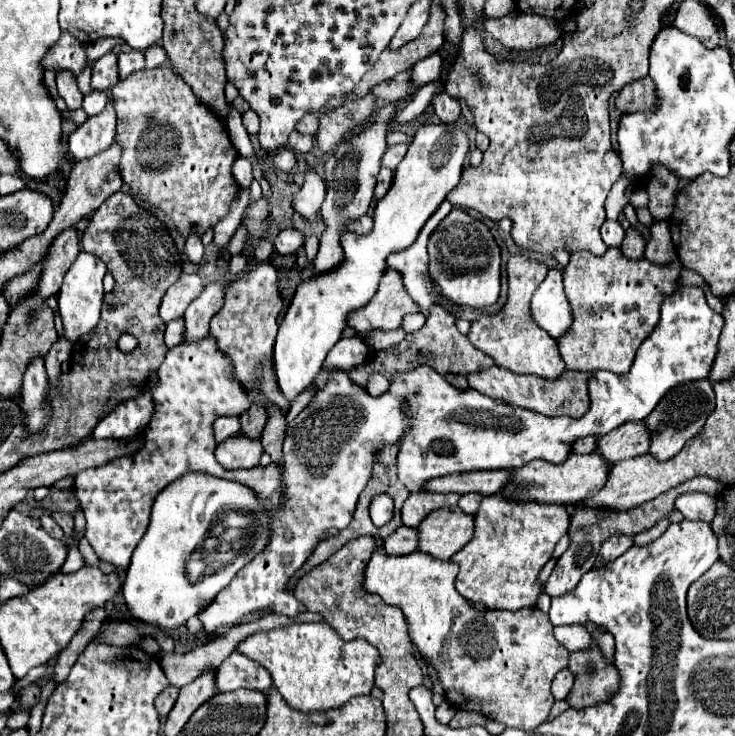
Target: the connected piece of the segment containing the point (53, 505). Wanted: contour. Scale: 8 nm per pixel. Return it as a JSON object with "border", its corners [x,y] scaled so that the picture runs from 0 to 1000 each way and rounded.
{"border":[[[71,663],[68,671],[57,679],[57,690],[63,696],[93,696],[101,698],[106,693],[106,677],[98,666],[76,666]]]}

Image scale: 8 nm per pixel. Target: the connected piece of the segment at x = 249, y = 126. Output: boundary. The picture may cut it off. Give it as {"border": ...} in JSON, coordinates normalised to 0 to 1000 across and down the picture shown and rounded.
{"border":[[[335,149],[335,152],[329,155],[329,168],[332,168],[332,174],[335,174],[337,182],[351,182],[351,168],[354,168],[354,163],[351,163],[348,152]]]}

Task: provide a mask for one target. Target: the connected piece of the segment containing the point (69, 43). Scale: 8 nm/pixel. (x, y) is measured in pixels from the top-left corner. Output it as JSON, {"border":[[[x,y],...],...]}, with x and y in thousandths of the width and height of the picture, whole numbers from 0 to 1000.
{"border":[[[84,43],[82,57],[60,79],[60,90],[76,95],[98,95],[101,101],[109,101],[117,92],[114,60],[109,60],[109,54],[103,54],[101,49]]]}

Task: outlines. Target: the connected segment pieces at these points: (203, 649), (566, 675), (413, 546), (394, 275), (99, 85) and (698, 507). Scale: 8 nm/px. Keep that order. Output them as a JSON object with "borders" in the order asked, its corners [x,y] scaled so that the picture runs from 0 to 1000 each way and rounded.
{"borders":[[[[414,832],[411,837],[403,837],[403,840],[392,840],[392,837],[373,837],[373,834],[362,834],[359,840],[354,842],[346,842],[346,845],[337,845],[337,848],[327,848],[321,853],[316,853],[313,859],[307,859],[302,867],[286,872],[286,875],[278,875],[278,878],[269,878],[264,880],[261,886],[253,886],[253,889],[239,889],[239,886],[218,886],[215,889],[215,899],[226,916],[226,921],[231,924],[234,932],[239,935],[248,935],[253,929],[259,929],[264,921],[269,921],[278,910],[283,908],[297,908],[297,902],[316,886],[321,883],[324,872],[332,870],[337,861],[346,861],[346,859],[359,859],[359,856],[370,856],[370,853],[381,853],[381,851],[392,851],[392,848],[403,848],[403,845],[435,845],[438,840],[433,834],[422,834],[422,832]]],[[[776,908],[762,910],[751,924],[751,946],[756,951],[770,951],[773,940],[778,938],[778,929],[781,929],[781,916],[776,913]]],[[[547,715],[522,734],[522,747],[528,755],[552,755],[569,747],[569,720]]],[[[528,364],[517,380],[517,391],[506,410],[473,432],[473,443],[482,443],[487,454],[509,446],[536,448],[547,443],[552,427],[571,424],[571,416],[558,405],[547,386],[547,372]]],[[[155,71],[141,73],[128,84],[125,92],[125,120],[147,125],[161,111],[161,76]]],[[[936,668],[920,677],[920,693],[936,707],[969,709],[974,698],[974,677],[961,668]]]]}

